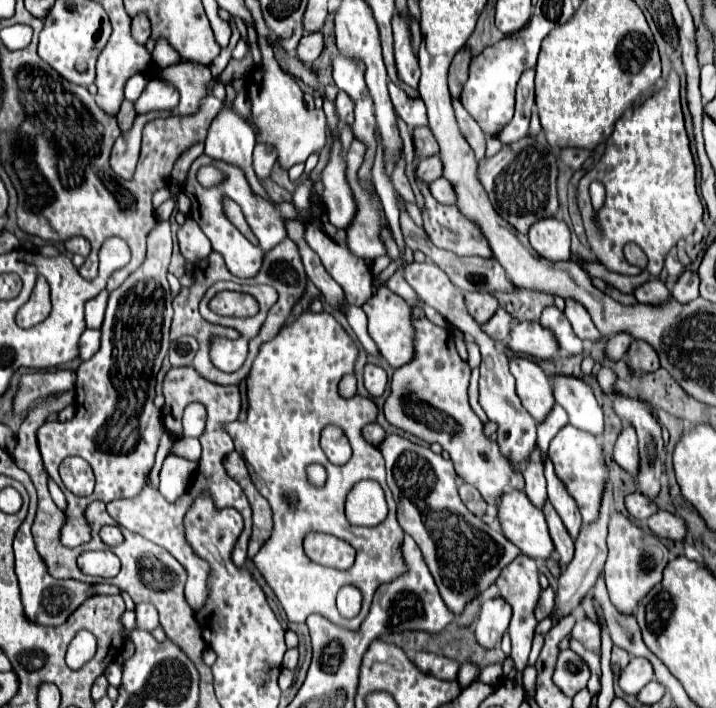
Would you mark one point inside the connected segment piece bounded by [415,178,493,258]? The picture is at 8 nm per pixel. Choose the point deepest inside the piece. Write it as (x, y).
(447, 229)

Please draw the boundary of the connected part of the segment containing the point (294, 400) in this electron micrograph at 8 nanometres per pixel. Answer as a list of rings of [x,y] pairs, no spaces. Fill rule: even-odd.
[[[307,312],[299,316],[293,324],[283,326],[271,342],[261,346],[247,376],[247,420],[225,424],[227,434],[235,442],[235,450],[241,452],[247,462],[255,488],[267,498],[273,510],[271,538],[261,546],[253,562],[277,594],[291,622],[305,622],[309,614],[321,614],[349,630],[357,630],[363,622],[375,588],[393,580],[403,570],[399,548],[403,542],[403,530],[397,524],[397,503],[385,484],[385,462],[381,452],[361,436],[361,428],[377,420],[379,408],[371,398],[359,394],[353,398],[341,398],[337,394],[343,370],[353,368],[355,358],[357,346],[353,338],[329,312]],[[329,424],[339,426],[353,448],[353,456],[345,466],[329,464],[321,450],[321,430]],[[313,462],[327,468],[327,482],[323,488],[313,488],[305,478],[305,466]],[[361,478],[373,478],[385,490],[389,514],[381,526],[356,528],[346,519],[344,504],[347,492]],[[307,532],[327,532],[349,542],[357,550],[355,564],[349,570],[313,564],[303,552],[303,538]],[[351,582],[363,592],[363,608],[359,616],[345,620],[337,612],[335,596],[343,584]]]

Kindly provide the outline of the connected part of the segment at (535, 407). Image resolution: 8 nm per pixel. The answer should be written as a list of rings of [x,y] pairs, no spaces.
[[[511,356],[509,358],[511,374],[517,380],[517,396],[521,398],[523,408],[537,420],[545,420],[545,416],[553,408],[553,390],[549,378],[541,370],[537,362],[527,356]]]

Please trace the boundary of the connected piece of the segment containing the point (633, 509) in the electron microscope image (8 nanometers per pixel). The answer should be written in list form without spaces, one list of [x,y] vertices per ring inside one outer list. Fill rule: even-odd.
[[[633,492],[625,498],[625,506],[629,510],[629,514],[641,522],[645,522],[649,516],[653,516],[653,512],[657,512],[657,504],[655,500],[649,500],[647,496],[641,496],[641,492]]]

